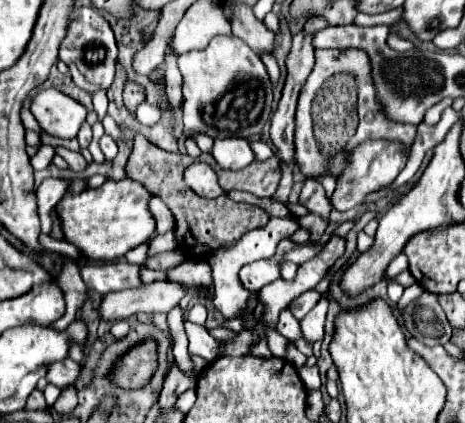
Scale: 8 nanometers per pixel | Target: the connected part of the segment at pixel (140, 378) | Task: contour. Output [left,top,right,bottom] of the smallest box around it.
[110,339,158,389]

